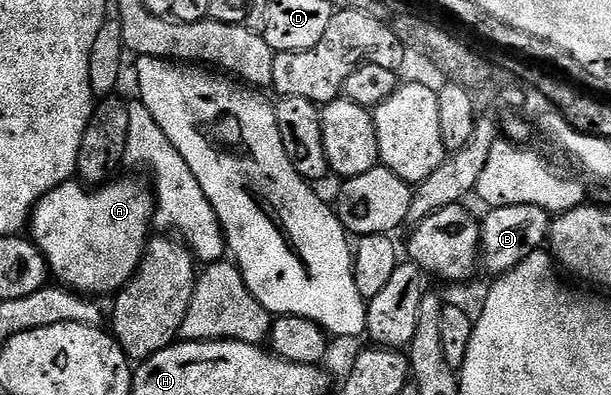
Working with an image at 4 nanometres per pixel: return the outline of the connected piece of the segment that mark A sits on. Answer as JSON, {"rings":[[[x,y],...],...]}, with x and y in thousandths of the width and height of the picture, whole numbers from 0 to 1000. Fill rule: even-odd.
{"rings":[[[191,448],[188,456],[172,468],[155,476],[146,476],[139,463],[129,456],[108,458],[95,476],[88,476],[75,496],[65,501],[64,511],[59,514],[57,532],[52,537],[49,554],[49,600],[72,643],[72,653],[79,663],[83,701],[90,706],[97,722],[108,724],[113,734],[121,734],[128,744],[139,749],[165,749],[164,744],[178,744],[178,749],[188,747],[221,704],[223,689],[229,678],[229,663],[236,653],[236,635],[245,610],[242,572],[245,582],[252,562],[252,491],[241,458],[236,463],[227,461],[223,451],[195,451],[196,448]]]}

